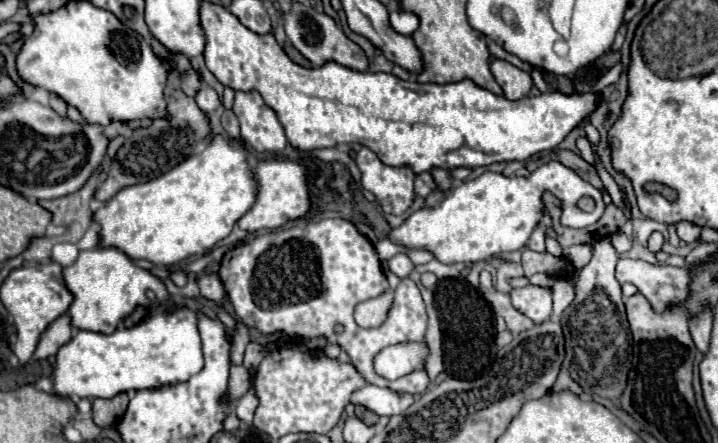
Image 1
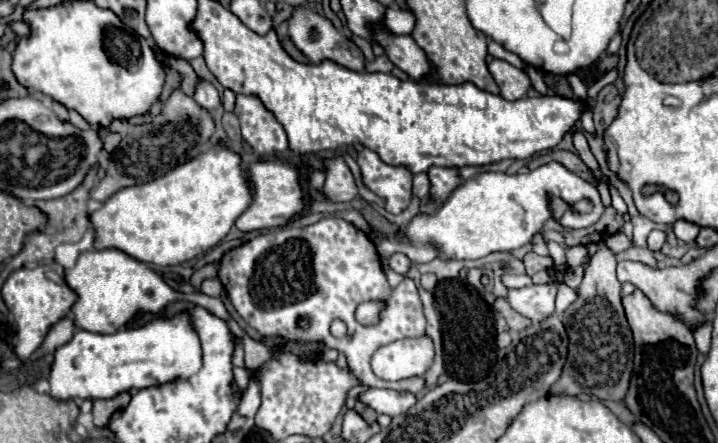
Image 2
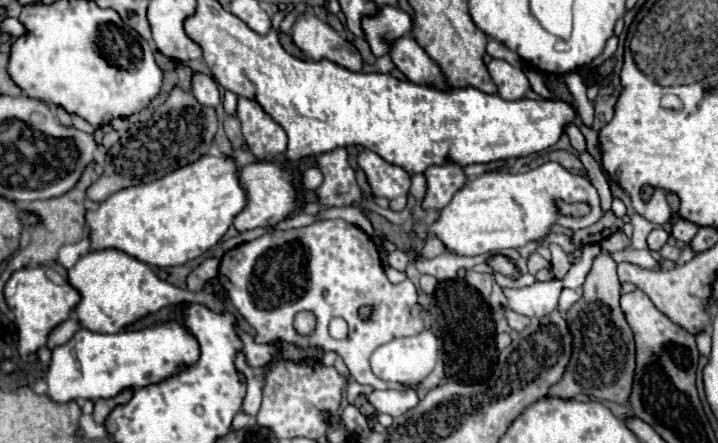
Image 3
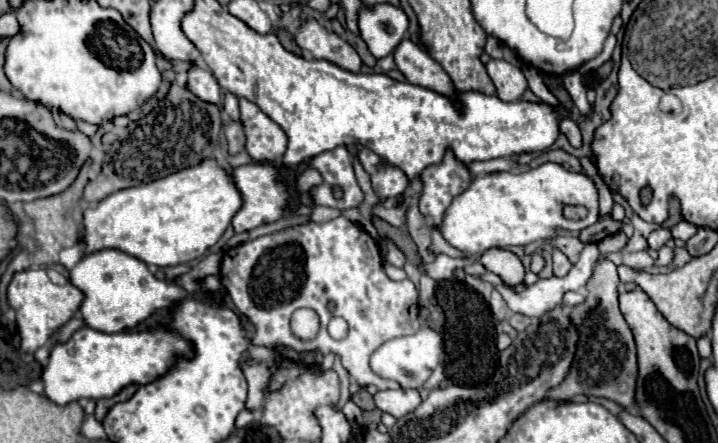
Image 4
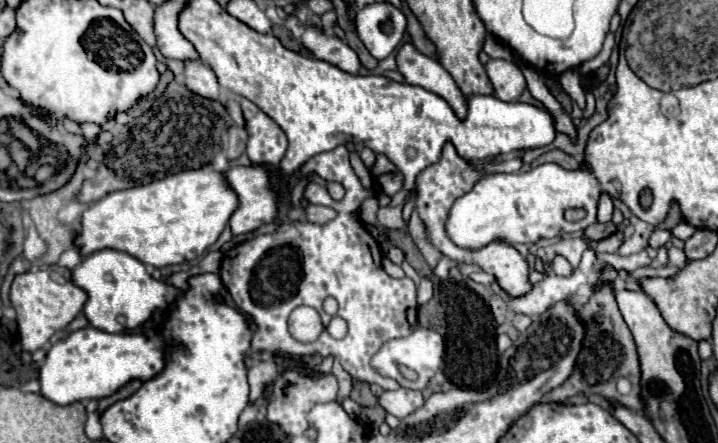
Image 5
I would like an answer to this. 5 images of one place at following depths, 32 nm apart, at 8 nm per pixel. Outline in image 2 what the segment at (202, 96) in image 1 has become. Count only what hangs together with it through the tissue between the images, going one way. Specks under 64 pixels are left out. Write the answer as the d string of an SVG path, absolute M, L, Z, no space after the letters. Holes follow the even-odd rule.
M198 78L196 90L194 90L194 100L196 100L202 108L208 108L208 110L214 110L214 108L220 106L218 90L216 90L208 80L202 80L202 78Z

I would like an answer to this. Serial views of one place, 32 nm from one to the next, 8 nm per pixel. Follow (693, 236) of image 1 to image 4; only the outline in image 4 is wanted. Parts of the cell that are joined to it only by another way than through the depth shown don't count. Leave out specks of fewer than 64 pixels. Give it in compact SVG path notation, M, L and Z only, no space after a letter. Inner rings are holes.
M680 220L680 222L672 228L672 236L674 236L674 238L680 238L680 240L686 242L688 238L692 238L692 236L696 234L696 230L698 230L698 228L696 228L694 224L688 224L686 220Z

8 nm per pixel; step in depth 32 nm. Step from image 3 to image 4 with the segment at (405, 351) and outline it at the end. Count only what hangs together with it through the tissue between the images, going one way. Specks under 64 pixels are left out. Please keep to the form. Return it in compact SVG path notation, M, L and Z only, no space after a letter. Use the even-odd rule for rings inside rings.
M420 328L416 334L412 336L404 336L404 338L394 338L390 342L386 342L372 358L372 368L376 374L396 380L402 388L422 388L424 382L430 378L430 374L434 372L434 368L440 364L440 354L444 352L444 344L442 344L442 336L430 328Z

